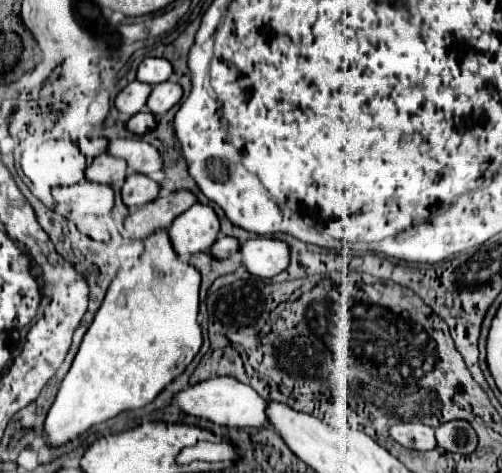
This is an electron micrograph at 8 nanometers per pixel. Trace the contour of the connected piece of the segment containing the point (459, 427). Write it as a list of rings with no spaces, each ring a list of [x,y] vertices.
[[[447,421],[435,429],[437,447],[451,453],[471,453],[477,447],[477,435],[467,421]]]

